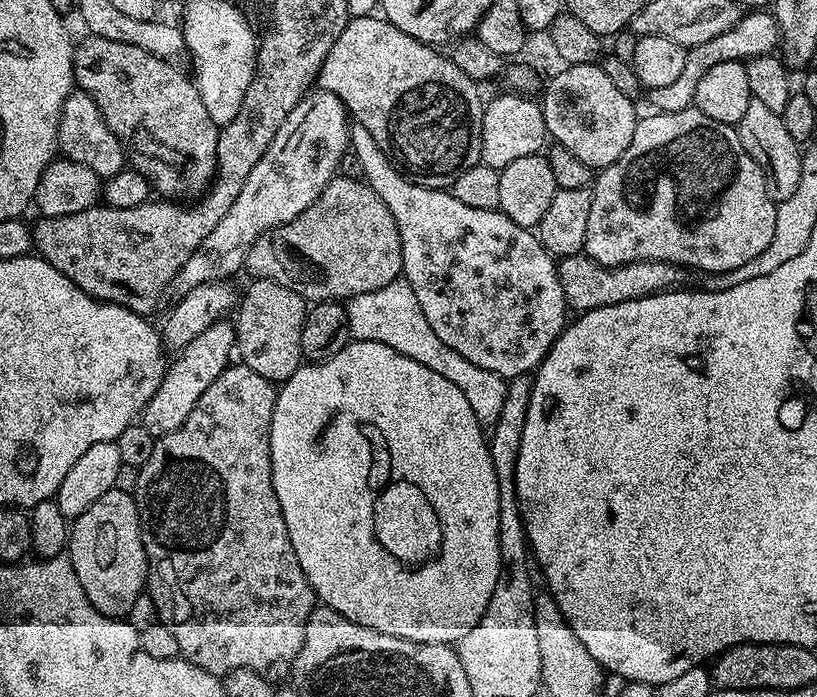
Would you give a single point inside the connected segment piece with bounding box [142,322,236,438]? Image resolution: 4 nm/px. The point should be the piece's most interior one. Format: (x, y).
(184, 381)

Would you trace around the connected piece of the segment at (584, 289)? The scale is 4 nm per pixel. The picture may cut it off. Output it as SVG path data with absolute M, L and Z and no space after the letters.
M583 254L563 257L559 261L558 267L562 290L566 294L566 302L569 309L576 314L598 310L602 306L614 306L618 302L646 298L659 292L679 289L683 285L680 283L686 276L685 269L681 268L679 264L670 262L639 260L617 268L607 268Z

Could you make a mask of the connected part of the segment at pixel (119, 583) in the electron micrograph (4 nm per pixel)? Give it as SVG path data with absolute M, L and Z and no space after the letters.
M111 488L86 510L86 514L75 517L70 524L66 554L72 559L74 574L78 574L78 582L82 582L82 590L86 590L86 598L90 598L92 605L104 616L127 617L130 606L134 606L134 598L145 591L148 579L148 559L144 553L135 495Z

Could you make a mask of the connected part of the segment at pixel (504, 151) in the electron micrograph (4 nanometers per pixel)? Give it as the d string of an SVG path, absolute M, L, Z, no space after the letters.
M506 90L502 96L490 99L484 105L482 114L482 150L480 159L491 168L502 169L510 166L517 158L526 158L543 153L549 139L543 107L536 104L528 94Z

